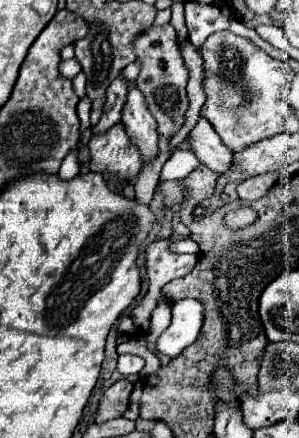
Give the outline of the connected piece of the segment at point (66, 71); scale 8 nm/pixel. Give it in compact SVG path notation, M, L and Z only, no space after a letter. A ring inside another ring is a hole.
M70 59L70 61L60 61L60 65L58 65L58 69L60 69L60 75L66 79L74 79L82 69L80 69L80 63L76 61L76 59Z

